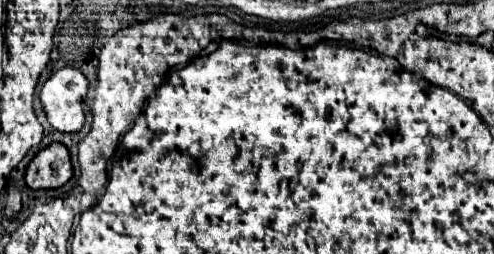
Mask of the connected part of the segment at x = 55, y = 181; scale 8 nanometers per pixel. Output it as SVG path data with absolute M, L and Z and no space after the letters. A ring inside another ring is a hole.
M49 144L27 166L25 182L29 188L59 188L73 176L69 150L63 144Z

